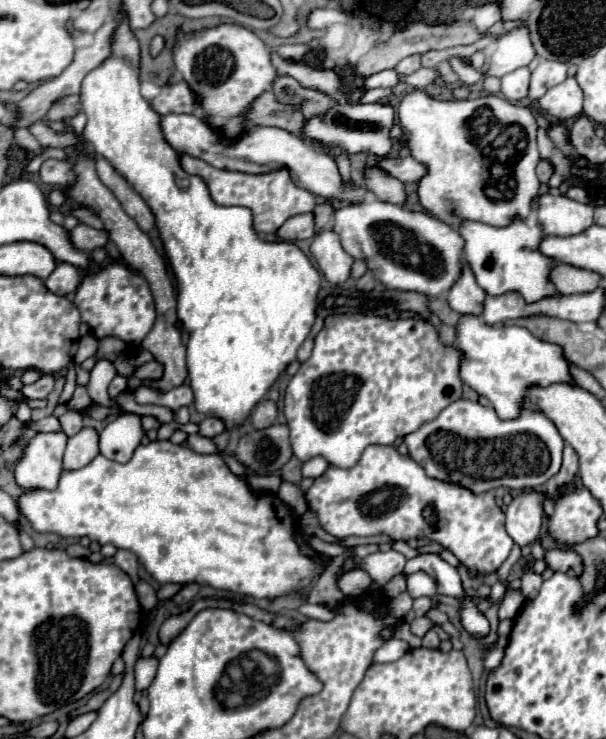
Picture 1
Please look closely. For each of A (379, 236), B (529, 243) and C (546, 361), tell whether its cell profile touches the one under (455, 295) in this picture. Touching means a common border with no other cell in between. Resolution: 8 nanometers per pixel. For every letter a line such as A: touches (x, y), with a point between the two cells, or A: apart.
A: touches (456, 281)
B: touches (475, 279)
C: touches (471, 315)

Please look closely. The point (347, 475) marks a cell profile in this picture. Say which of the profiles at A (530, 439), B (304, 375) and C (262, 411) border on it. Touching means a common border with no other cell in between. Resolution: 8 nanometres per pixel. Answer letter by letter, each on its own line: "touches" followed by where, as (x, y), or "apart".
A: touches (445, 480)
B: touches (360, 455)
C: apart

